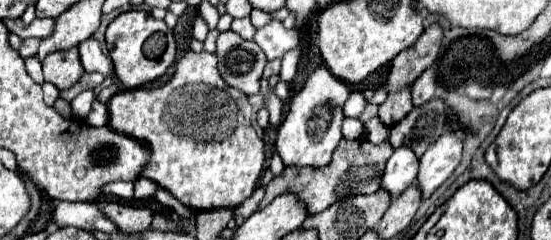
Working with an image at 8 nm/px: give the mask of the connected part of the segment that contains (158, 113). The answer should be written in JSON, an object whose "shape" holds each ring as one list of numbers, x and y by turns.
{"shape":[[189,51,179,59,177,71,167,85,159,89,121,91,109,101,109,125,119,133,127,133,133,139,149,143,151,161,141,175,155,181,177,201,193,209,237,207,241,201,251,197,265,163,265,145,251,125,251,115,247,95,239,93,239,89,231,89,221,79,217,57,207,51,201,51,199,55]]}

